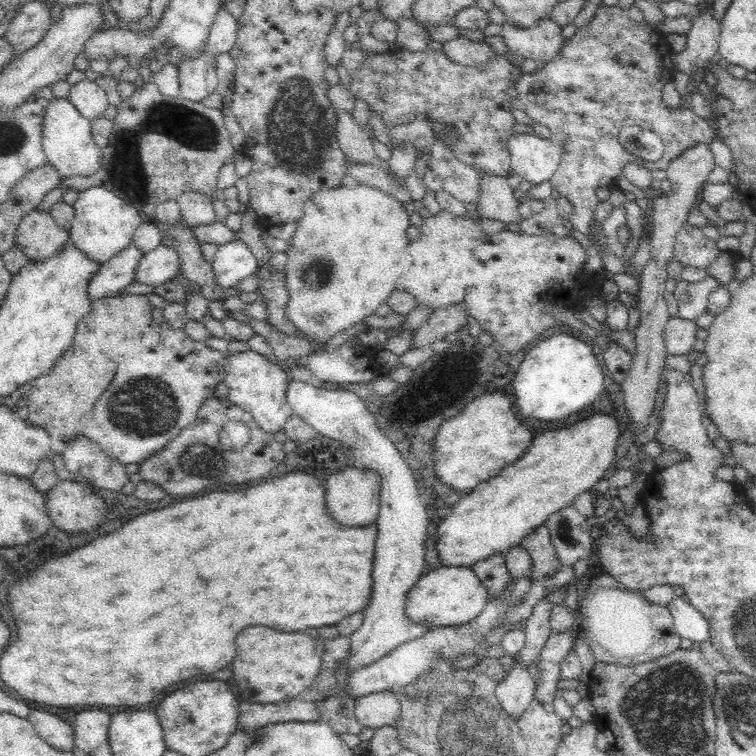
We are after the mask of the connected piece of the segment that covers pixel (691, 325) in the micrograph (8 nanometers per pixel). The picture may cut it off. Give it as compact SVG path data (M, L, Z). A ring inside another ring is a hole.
M671 317L663 333L667 355L689 355L697 341L697 330L699 327L695 321Z

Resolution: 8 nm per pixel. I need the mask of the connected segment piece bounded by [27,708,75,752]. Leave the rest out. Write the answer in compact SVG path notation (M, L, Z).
M31 709L27 719L31 722L34 730L42 740L51 747L64 752L73 750L73 740L75 737L72 724L60 719L60 716L48 711Z

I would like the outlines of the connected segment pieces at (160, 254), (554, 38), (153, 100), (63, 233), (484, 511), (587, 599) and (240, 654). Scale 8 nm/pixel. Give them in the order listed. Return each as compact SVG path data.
M160 244L154 250L145 252L144 256L138 260L134 281L157 286L168 280L176 279L176 274L180 270L178 251Z
M544 17L529 27L516 27L504 21L500 36L503 37L510 57L534 59L542 64L550 62L564 46L561 27Z
M151 78L143 90L136 90L129 99L118 106L116 118L108 144L101 148L99 169L91 175L72 175L63 178L56 188L86 190L91 186L101 186L124 199L146 216L153 216L156 206L166 200L176 199L188 191L205 195L217 189L220 169L237 152L230 142L230 133L224 125L224 114L216 108L206 107L202 102L186 101L184 97L165 97Z
M38 209L22 217L15 234L16 246L30 261L41 261L58 254L68 239L68 231L56 224L52 213Z
M594 412L582 420L568 424L564 428L546 430L533 438L526 453L513 464L499 470L496 476L480 483L452 506L437 526L438 557L444 566L471 567L475 562L484 560L493 554L505 553L513 545L520 545L523 538L533 529L545 524L547 518L564 507L570 506L581 492L591 490L592 486L604 478L604 472L615 463L618 438L624 426L613 412Z
M608 574L592 578L587 586L586 596L579 602L578 611L582 616L579 633L586 644L590 646L596 662L635 665L660 658L681 648L681 636L675 629L670 611L665 606L651 604L646 600L643 592L629 589Z
M248 626L236 638L232 668L244 700L270 704L304 694L322 670L321 654L316 650L314 639L303 632L284 634L268 626Z

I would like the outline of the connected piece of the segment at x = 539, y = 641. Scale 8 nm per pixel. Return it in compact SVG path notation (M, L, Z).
M546 597L541 599L532 610L532 614L524 622L525 645L517 655L518 661L526 667L534 663L538 658L542 647L552 632L550 626L550 611L554 604L551 604Z

